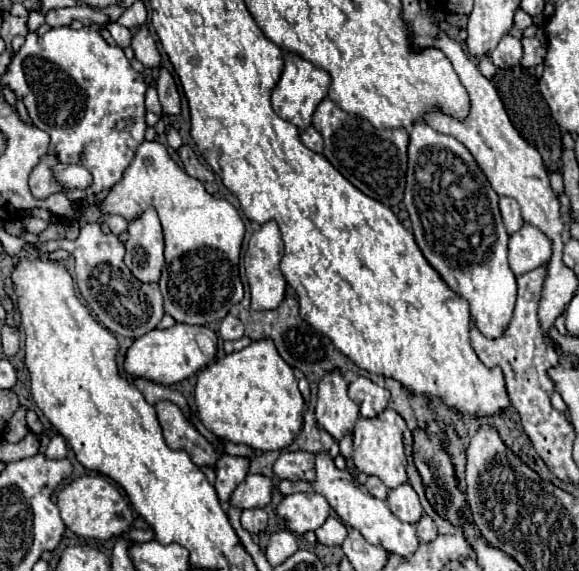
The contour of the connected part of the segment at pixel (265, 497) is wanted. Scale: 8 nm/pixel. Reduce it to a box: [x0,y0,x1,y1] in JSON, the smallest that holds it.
[232,475,274,509]

